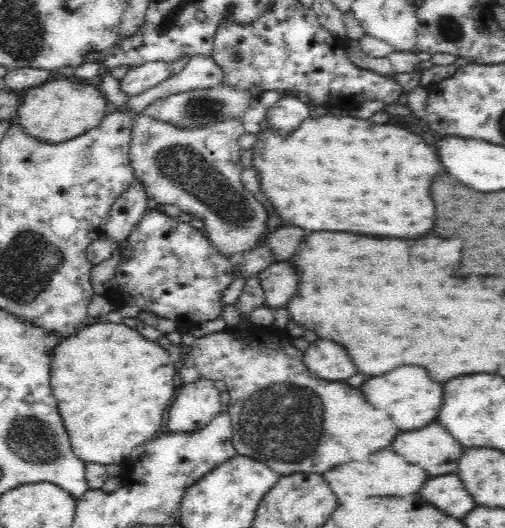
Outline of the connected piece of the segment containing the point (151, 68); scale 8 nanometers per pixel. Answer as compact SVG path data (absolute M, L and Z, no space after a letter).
M150 62L137 68L128 69L119 82L119 89L125 96L143 93L147 88L161 83L169 77L170 63Z

